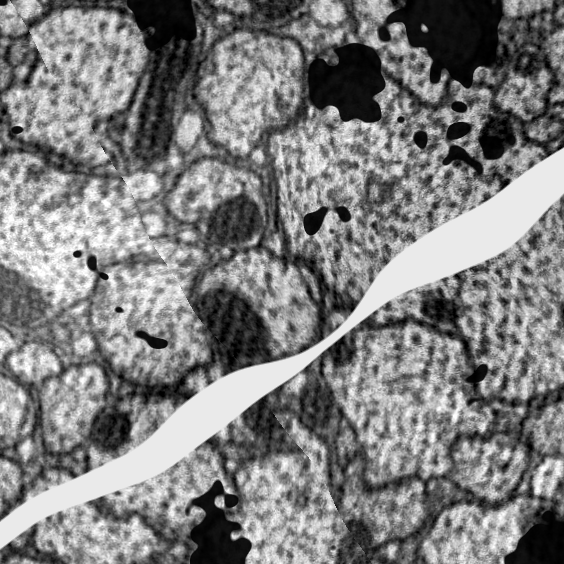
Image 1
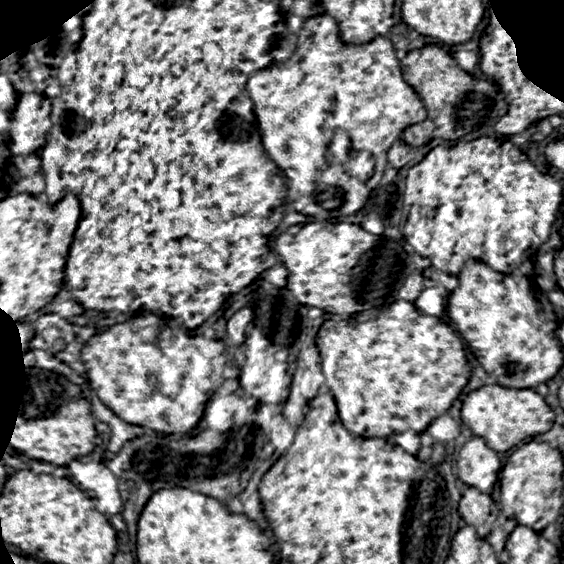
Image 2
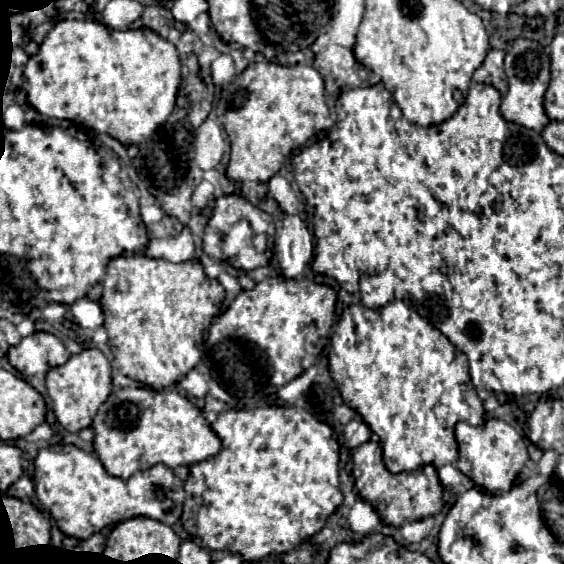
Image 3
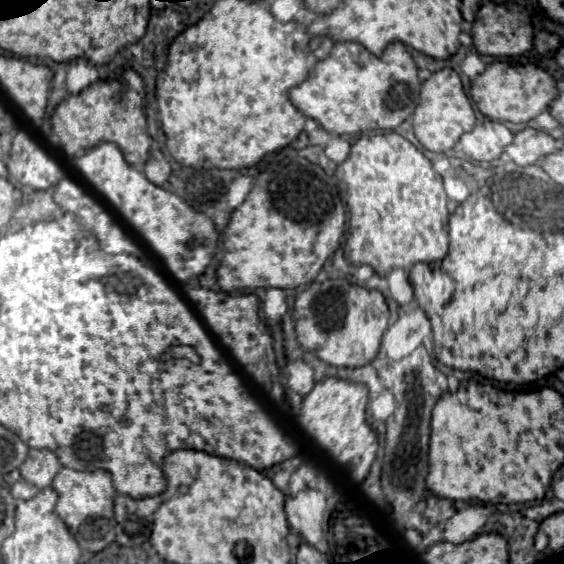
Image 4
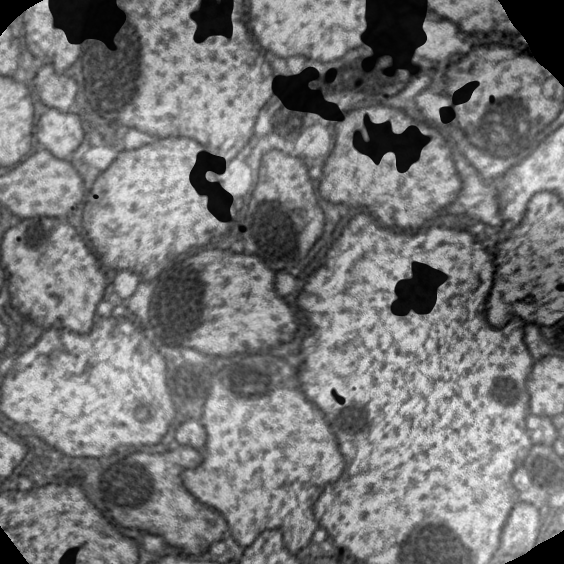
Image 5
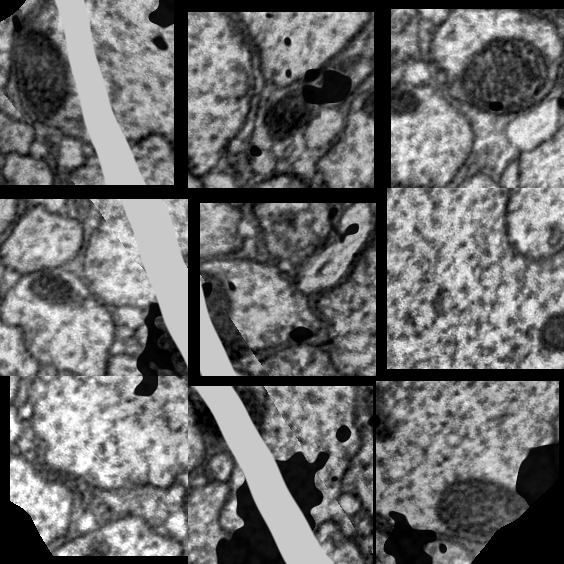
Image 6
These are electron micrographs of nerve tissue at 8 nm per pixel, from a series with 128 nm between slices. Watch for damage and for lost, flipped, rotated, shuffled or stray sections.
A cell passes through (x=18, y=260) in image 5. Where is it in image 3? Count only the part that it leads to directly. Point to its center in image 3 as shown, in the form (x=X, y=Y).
(x=134, y=429)

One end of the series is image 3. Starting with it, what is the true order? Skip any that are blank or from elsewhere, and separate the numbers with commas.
3, 6, 4, 1, 2, 5

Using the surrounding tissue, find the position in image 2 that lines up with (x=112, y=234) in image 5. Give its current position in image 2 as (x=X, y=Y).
(x=446, y=351)

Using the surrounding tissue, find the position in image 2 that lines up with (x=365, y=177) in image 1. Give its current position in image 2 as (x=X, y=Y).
(x=160, y=212)

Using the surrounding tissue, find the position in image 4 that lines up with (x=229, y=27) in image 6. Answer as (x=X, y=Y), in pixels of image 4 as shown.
(x=516, y=382)

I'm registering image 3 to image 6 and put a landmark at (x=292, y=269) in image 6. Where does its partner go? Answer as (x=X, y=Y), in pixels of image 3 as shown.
(x=273, y=271)

